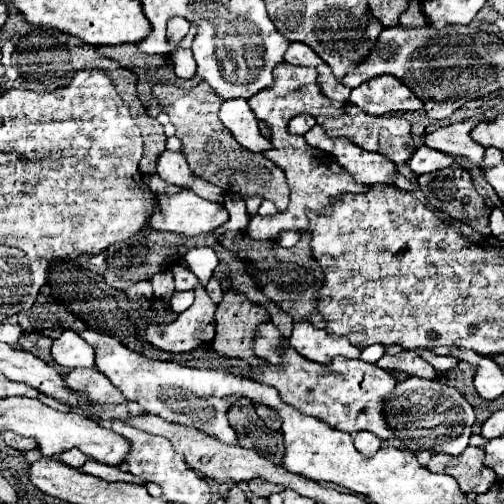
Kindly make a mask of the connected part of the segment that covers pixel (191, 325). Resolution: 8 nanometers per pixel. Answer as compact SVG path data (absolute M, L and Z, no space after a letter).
M184 265L174 267L174 281L176 281L178 291L194 289L196 301L184 313L179 314L174 323L170 323L170 325L150 325L146 329L146 337L158 349L164 349L164 351L170 351L170 353L184 353L184 351L192 351L192 349L196 349L200 345L206 345L206 343L210 343L214 339L214 333L216 333L214 331L216 329L216 321L214 321L216 303L210 299L206 289L196 281L196 277Z

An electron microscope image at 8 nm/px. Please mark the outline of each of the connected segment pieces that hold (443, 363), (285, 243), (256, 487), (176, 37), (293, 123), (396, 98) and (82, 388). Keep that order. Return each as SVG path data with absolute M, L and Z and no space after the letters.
M416 349L418 351L418 355L422 357L422 359L426 359L438 373L444 373L444 371L450 371L450 369L454 369L456 365L458 365L458 359L454 359L454 357L450 357L450 355L446 355L446 357L440 357L440 355L434 355L434 353L430 353L428 349Z
M284 231L278 233L278 244L284 248L291 248L298 243L300 231Z
M260 479L250 481L248 487L250 487L250 491L256 493L258 497L270 497L272 493L278 493L278 491L284 489L282 485L272 485L272 483L268 483L268 481L260 481Z
M182 17L168 19L168 43L172 47L178 47L180 41L186 37L188 29L190 29L190 23L186 19L182 19Z
M296 115L294 119L288 121L288 133L292 133L292 135L304 135L314 125L316 125L316 121L310 115Z
M392 75L372 77L360 87L352 89L350 103L370 115L422 109L422 101L416 99L416 95Z
M72 369L66 375L62 375L66 385L76 391L84 393L88 399L96 399L96 403L106 405L126 405L122 391L116 389L100 371L96 369Z

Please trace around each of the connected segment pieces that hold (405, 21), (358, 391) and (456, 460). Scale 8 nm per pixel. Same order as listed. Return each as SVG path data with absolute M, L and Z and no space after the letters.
M410 1L408 11L402 13L402 17L400 17L400 25L404 25L404 27L424 27L426 25L426 17L422 17L418 1Z
M292 347L284 353L284 365L266 365L264 369L252 369L252 379L272 385L280 391L280 397L296 407L304 415L312 415L334 429L346 431L350 435L358 431L370 431L380 439L392 437L392 431L386 425L382 415L384 395L390 393L396 385L396 377L376 365L364 363L362 359L336 357L330 365L320 365L308 361Z
M468 447L462 455L452 457L446 453L432 455L428 469L432 473L446 473L454 477L464 493L486 493L490 485L496 481L496 473L488 467L484 467L484 449Z

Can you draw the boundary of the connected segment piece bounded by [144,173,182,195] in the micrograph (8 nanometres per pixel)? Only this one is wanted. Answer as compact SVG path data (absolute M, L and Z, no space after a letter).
M144 175L144 181L150 185L150 189L154 191L154 193L178 193L178 191L182 191L180 187L172 187L172 185L168 185L168 183L164 183L162 181L162 177L160 175Z

